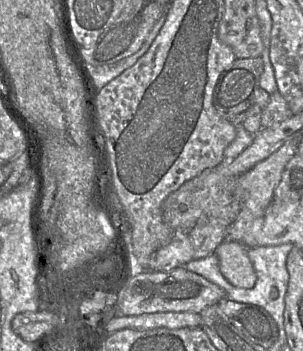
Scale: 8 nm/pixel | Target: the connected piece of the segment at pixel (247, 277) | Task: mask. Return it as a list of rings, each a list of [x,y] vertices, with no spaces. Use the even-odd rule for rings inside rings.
[[[224,240],[215,250],[219,269],[233,286],[251,289],[256,283],[256,272],[247,254],[247,247],[237,241]]]

